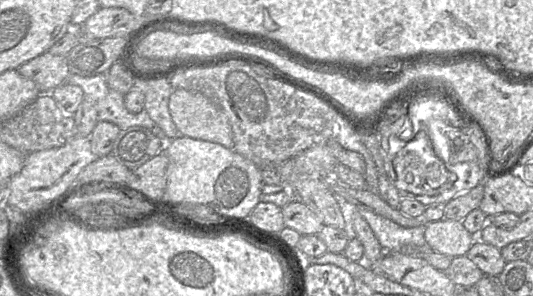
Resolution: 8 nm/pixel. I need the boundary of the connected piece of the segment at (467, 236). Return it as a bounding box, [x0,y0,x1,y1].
[424,217,476,257]

